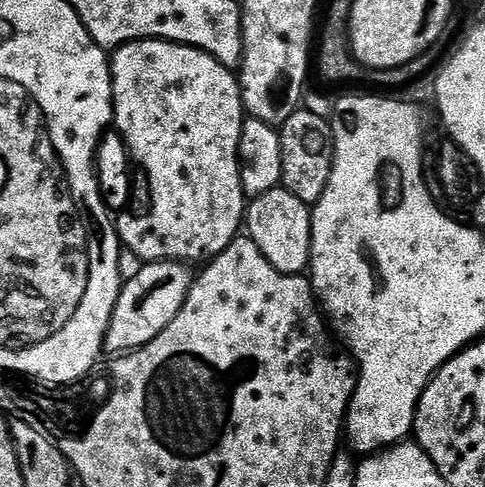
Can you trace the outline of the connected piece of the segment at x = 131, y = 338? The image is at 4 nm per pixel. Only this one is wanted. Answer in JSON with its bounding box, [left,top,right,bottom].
[104,261,194,355]

